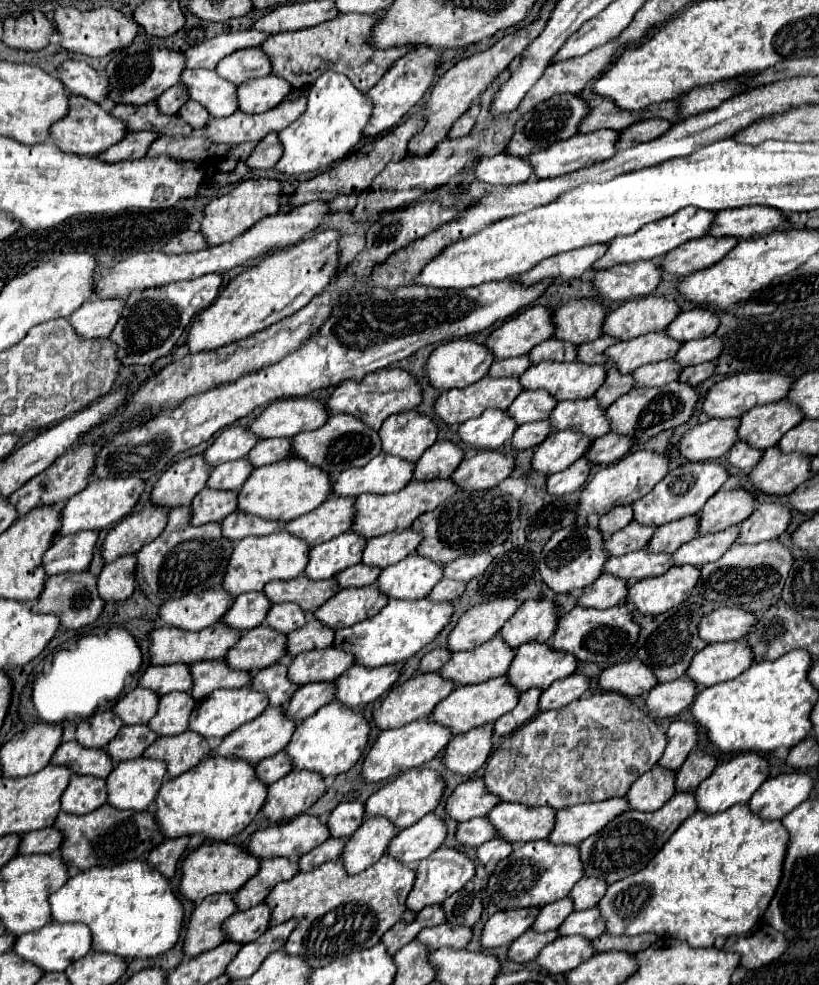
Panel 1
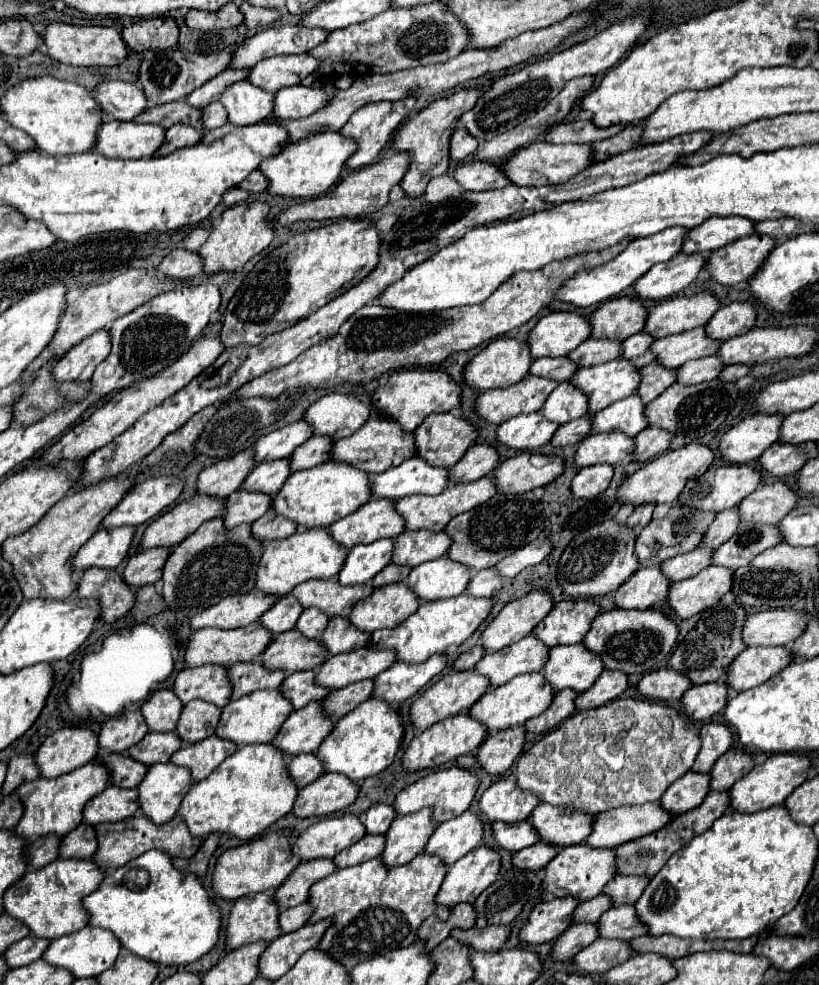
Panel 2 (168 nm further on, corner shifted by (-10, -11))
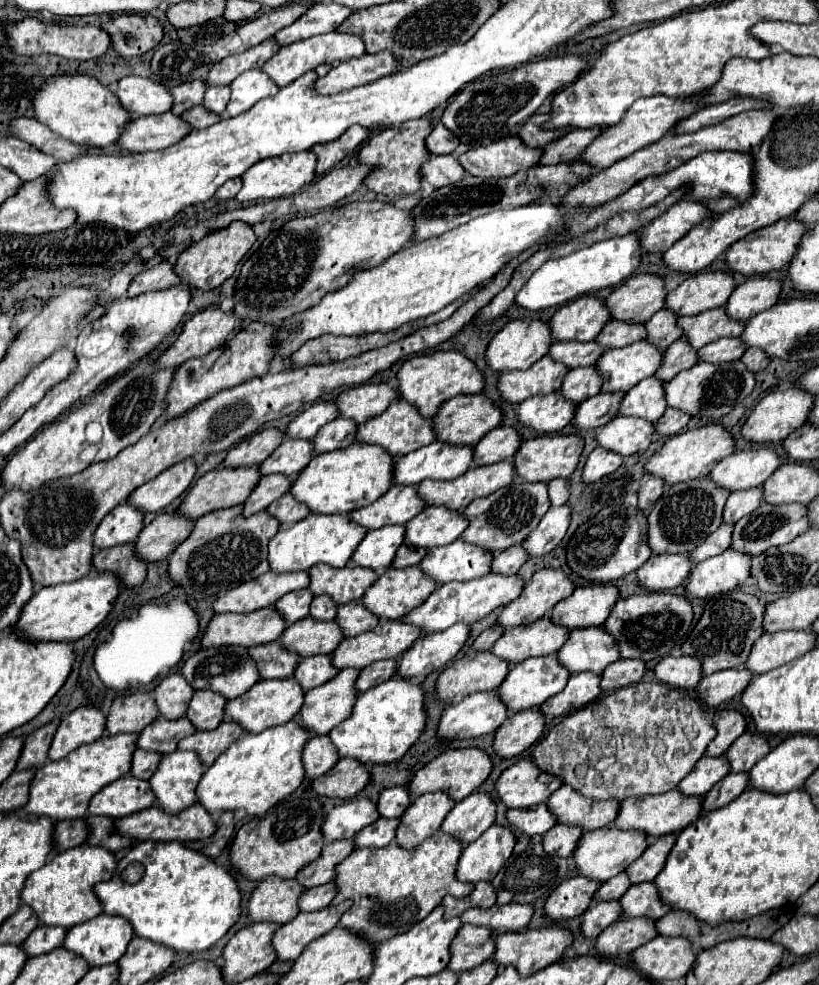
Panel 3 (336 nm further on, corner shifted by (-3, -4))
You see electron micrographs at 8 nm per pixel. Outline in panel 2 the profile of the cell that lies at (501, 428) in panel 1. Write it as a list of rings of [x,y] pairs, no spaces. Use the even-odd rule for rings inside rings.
[[[525,414],[497,426],[497,442],[521,452],[535,452],[547,444],[559,426],[545,420],[541,414]]]

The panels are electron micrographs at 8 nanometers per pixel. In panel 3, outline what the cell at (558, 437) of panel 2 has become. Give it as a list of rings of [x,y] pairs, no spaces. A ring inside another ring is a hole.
[[[598,393],[578,405],[574,425],[578,429],[600,429],[618,415],[618,401],[626,393]]]

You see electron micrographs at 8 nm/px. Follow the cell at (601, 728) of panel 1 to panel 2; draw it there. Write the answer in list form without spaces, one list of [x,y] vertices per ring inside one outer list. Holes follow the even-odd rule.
[[[619,698],[595,710],[575,712],[573,716],[565,718],[555,730],[537,740],[531,750],[525,750],[515,762],[517,788],[529,790],[531,794],[539,796],[543,804],[573,808],[585,814],[599,814],[619,806],[657,802],[665,788],[669,788],[669,784],[689,772],[699,746],[701,742],[697,738],[695,724],[677,710],[671,710],[661,702]],[[599,746],[609,748],[609,760],[599,754]]]

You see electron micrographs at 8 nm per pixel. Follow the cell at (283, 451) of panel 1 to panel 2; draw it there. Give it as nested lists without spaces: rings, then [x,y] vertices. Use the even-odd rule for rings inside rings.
[[[311,436],[305,444],[297,446],[295,452],[289,456],[291,470],[305,470],[313,468],[317,464],[323,464],[329,460],[329,450],[331,450],[331,438],[327,436]]]

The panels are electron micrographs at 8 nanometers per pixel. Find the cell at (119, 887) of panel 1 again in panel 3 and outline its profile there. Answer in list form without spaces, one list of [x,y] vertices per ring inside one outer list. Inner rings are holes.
[[[180,841],[136,843],[126,857],[120,859],[120,869],[114,879],[98,883],[94,891],[108,915],[122,915],[132,923],[136,937],[150,939],[174,951],[206,951],[220,941],[240,917],[240,889],[230,869]],[[134,861],[144,865],[144,875],[138,883],[128,885],[120,873]]]

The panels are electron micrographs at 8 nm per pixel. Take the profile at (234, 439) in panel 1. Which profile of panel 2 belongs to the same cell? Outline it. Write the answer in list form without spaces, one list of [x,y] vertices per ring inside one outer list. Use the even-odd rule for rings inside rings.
[[[293,422],[285,428],[259,436],[255,440],[255,444],[251,446],[253,460],[255,460],[255,464],[259,464],[265,460],[277,460],[277,458],[285,458],[285,456],[289,458],[289,454],[309,438],[311,438],[309,426],[305,422]]]

